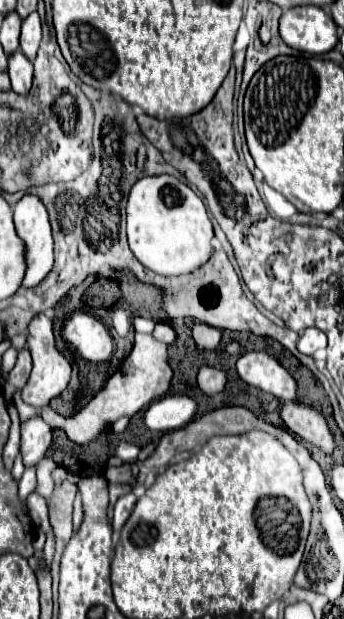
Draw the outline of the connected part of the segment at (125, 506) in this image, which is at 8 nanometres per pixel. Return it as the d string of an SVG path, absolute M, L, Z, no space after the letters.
M130 492L130 494L124 494L118 498L116 506L114 506L114 516L112 516L112 526L114 530L120 530L124 526L124 522L128 520L128 516L132 514L132 508L136 504L136 496Z

